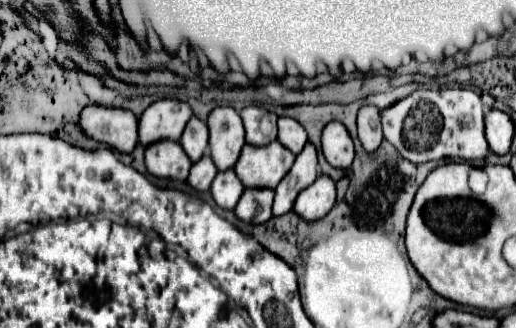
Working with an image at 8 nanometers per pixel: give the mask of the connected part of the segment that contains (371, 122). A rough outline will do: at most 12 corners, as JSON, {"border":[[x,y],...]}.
{"border":[[360,107],[356,125],[370,153],[384,141],[378,107]]}

